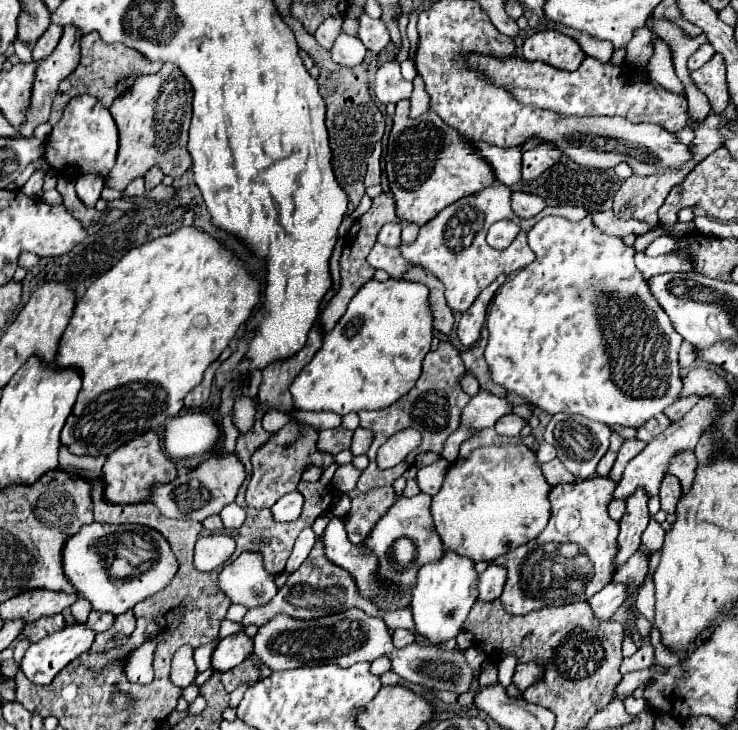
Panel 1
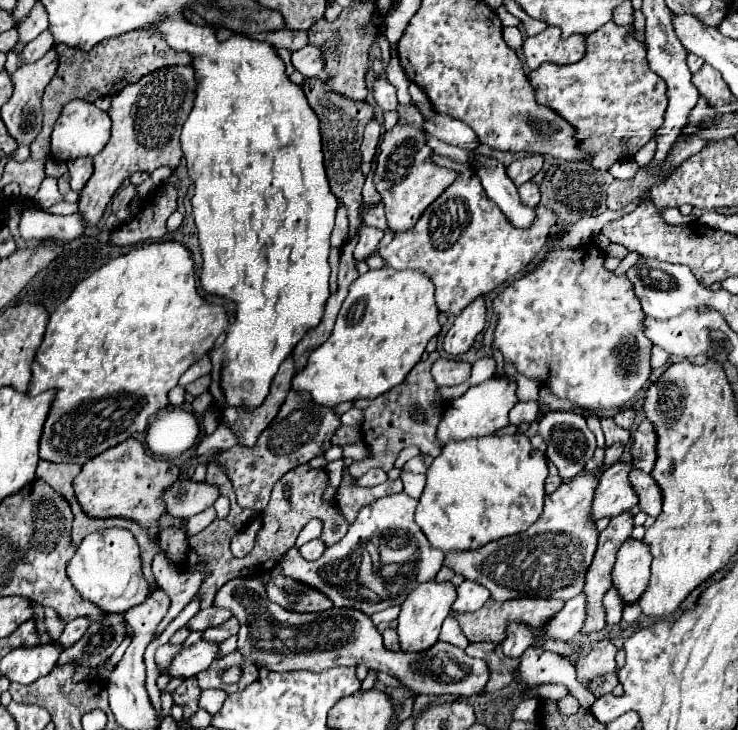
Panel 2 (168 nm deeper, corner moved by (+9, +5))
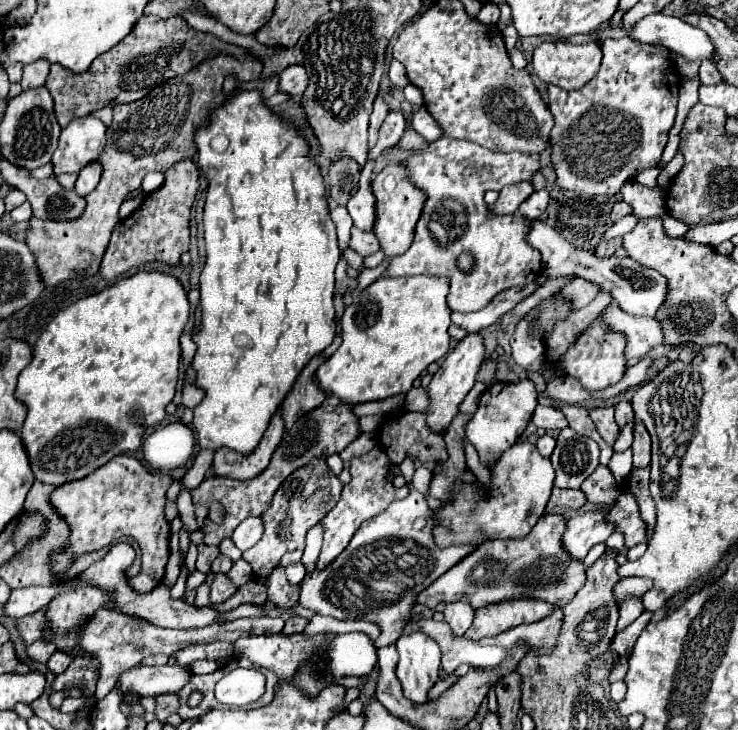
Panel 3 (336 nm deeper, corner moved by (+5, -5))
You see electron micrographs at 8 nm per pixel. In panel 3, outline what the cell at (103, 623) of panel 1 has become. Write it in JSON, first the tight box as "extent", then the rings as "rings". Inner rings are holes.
{"extent":[47,652,71,676],"rings":[[[55,652],[55,654],[47,660],[47,670],[57,676],[57,674],[65,672],[69,664],[71,664],[71,658],[65,658],[65,654],[57,654],[57,652]]]}

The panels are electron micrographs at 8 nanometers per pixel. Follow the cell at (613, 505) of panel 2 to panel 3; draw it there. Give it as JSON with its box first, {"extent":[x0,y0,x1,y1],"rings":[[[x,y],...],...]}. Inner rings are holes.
{"extent":[561,510,613,562],"rings":[[[605,510],[579,514],[565,522],[567,528],[561,536],[561,544],[573,560],[581,562],[595,544],[605,542],[613,534],[613,526],[605,526],[601,514],[605,514]]]}

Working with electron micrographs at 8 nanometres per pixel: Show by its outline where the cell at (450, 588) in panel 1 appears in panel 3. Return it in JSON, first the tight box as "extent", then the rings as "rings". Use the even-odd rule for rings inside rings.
{"extent":[395,632,441,704],"rings":[[[413,632],[401,636],[395,642],[395,648],[399,652],[397,678],[405,698],[413,704],[429,702],[427,694],[439,680],[441,668],[441,650],[437,642],[423,632]]]}

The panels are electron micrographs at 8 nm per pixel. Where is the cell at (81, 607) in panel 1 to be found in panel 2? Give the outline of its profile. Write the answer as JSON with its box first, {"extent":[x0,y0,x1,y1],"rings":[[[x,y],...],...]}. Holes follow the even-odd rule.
{"extent":[45,608,65,640],"rings":[[[45,608],[45,624],[51,640],[57,640],[65,628],[65,620],[55,612],[55,608]]]}

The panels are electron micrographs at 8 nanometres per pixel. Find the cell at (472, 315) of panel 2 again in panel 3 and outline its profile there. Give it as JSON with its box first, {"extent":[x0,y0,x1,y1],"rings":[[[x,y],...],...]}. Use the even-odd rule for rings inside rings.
{"extent":[425,334,483,434],"rings":[[[469,334],[467,338],[463,338],[455,350],[451,354],[447,354],[445,362],[441,364],[439,372],[433,374],[431,384],[427,386],[427,394],[429,394],[429,406],[425,412],[425,420],[431,432],[435,434],[445,434],[445,430],[449,428],[451,420],[457,416],[459,412],[459,404],[463,402],[463,398],[467,396],[467,392],[473,388],[475,384],[475,376],[479,372],[479,366],[483,362],[483,338],[479,334]]]}

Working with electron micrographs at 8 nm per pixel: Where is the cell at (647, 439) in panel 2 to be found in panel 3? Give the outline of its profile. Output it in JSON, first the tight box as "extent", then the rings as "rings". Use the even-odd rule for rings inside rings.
{"extent":[633,422,651,466],"rings":[[[635,422],[635,442],[633,442],[633,466],[649,466],[651,462],[651,440],[643,422]]]}

